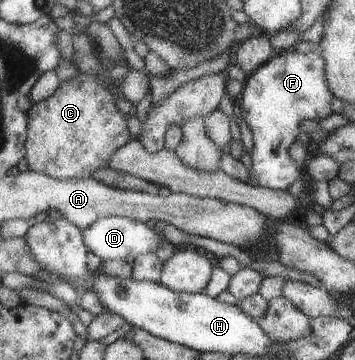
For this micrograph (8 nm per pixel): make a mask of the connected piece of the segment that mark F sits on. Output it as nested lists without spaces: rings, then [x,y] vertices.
[[[293,48],[282,51],[274,56],[274,60],[268,60],[246,78],[243,92],[241,117],[250,127],[254,140],[252,166],[246,172],[248,184],[288,191],[302,176],[298,164],[288,154],[288,146],[300,134],[300,122],[318,118],[322,120],[332,114],[330,104],[334,100],[334,93],[326,80],[322,53],[311,51],[305,54]]]

